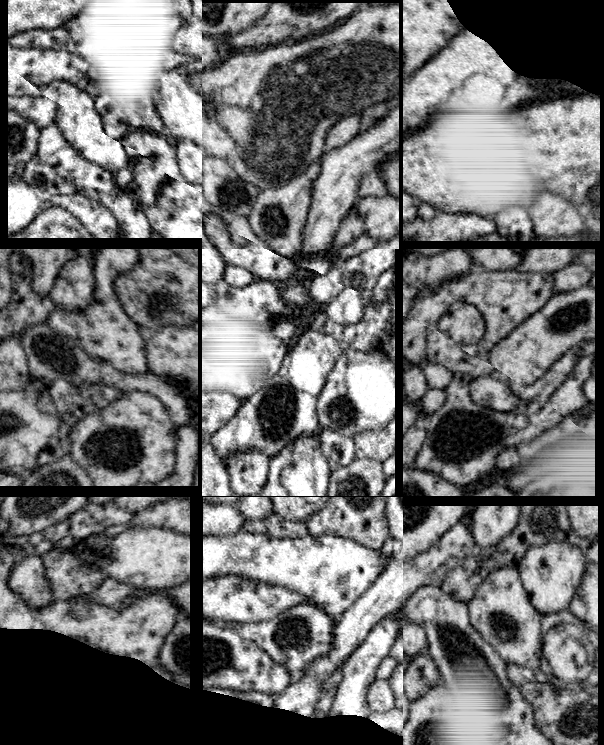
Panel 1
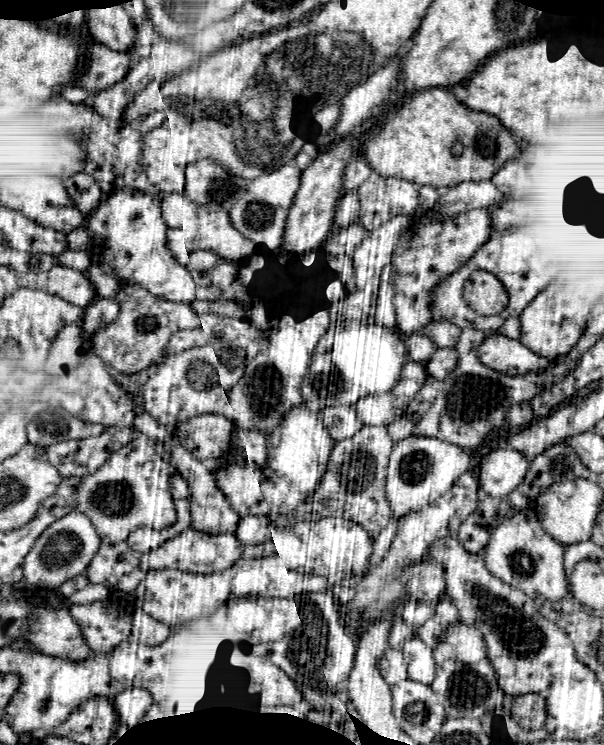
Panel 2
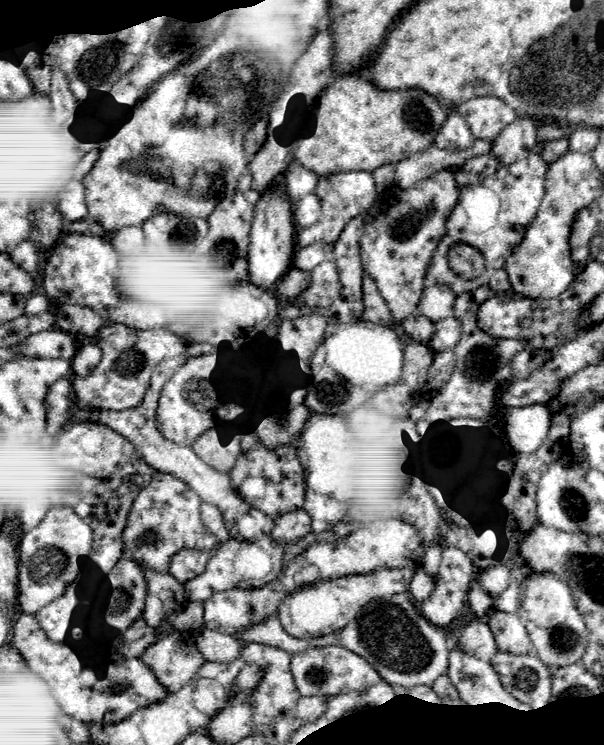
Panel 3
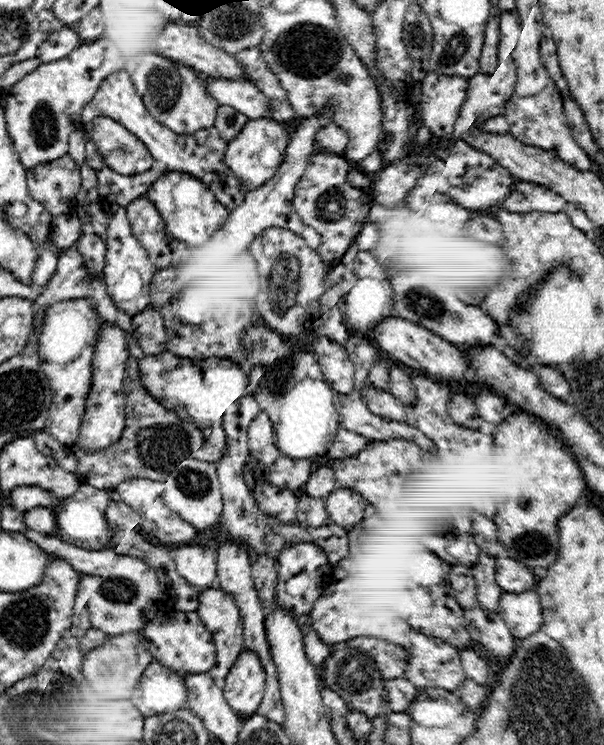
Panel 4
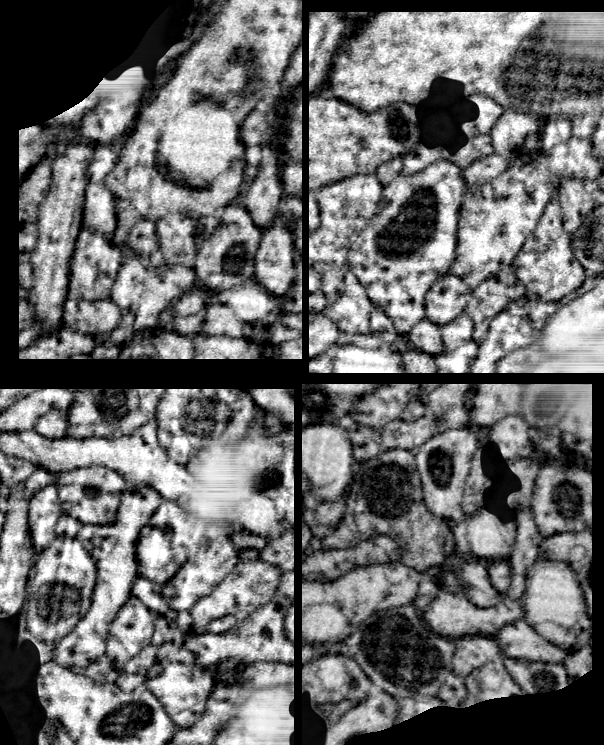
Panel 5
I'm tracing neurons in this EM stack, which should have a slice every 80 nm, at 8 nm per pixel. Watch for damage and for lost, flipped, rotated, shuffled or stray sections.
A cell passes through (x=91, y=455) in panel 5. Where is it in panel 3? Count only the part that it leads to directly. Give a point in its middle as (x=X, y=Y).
(x=245, y=523)

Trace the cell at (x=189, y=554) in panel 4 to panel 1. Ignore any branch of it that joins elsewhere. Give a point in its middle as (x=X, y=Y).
(x=494, y=518)

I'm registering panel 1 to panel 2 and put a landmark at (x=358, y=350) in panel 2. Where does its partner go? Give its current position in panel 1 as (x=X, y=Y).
(x=364, y=383)

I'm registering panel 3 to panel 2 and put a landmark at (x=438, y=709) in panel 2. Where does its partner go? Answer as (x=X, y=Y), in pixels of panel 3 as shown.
(x=539, y=667)

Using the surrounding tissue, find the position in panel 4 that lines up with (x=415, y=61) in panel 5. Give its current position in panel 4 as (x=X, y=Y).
(x=591, y=578)

